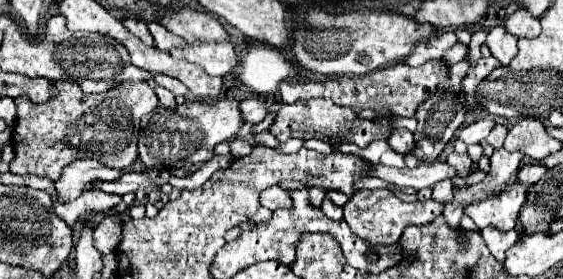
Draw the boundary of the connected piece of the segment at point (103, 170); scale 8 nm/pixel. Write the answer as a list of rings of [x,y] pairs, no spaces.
[[[80,159],[64,167],[62,177],[54,183],[58,201],[66,203],[76,199],[82,191],[92,187],[96,181],[114,181],[122,175],[120,169],[110,169],[92,159]]]

